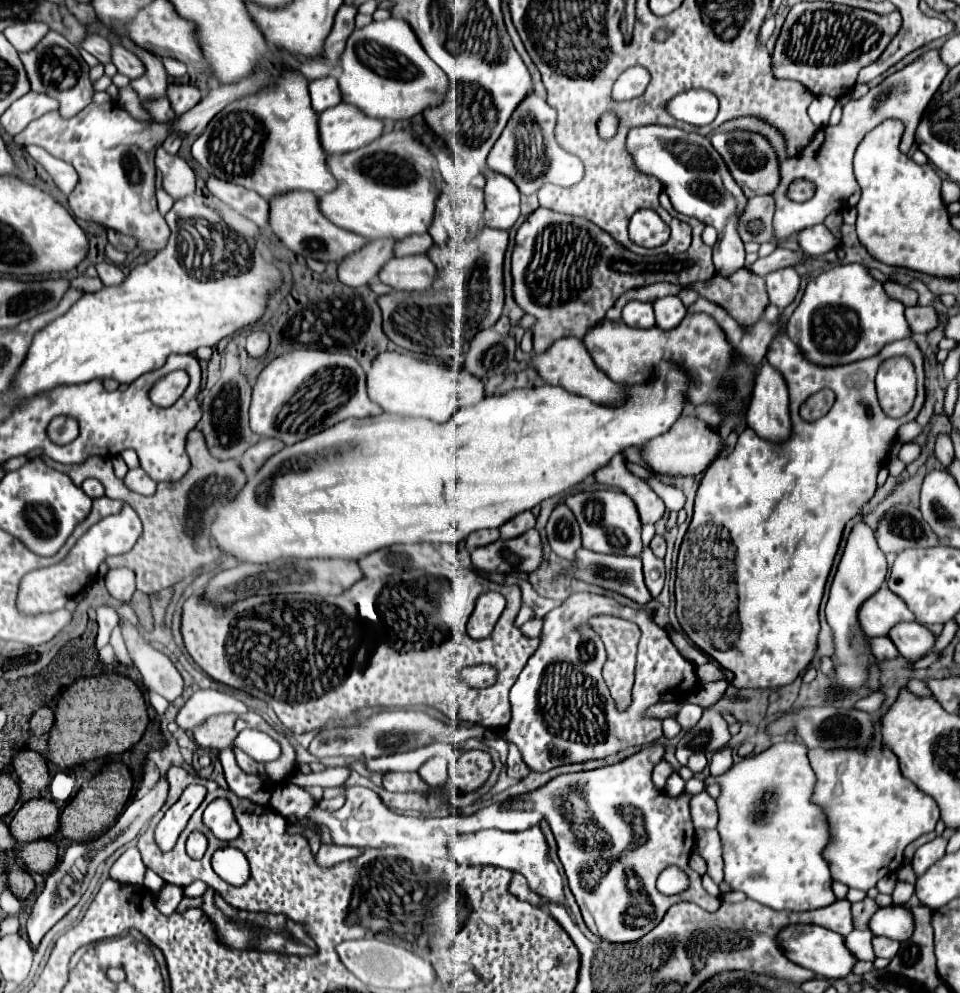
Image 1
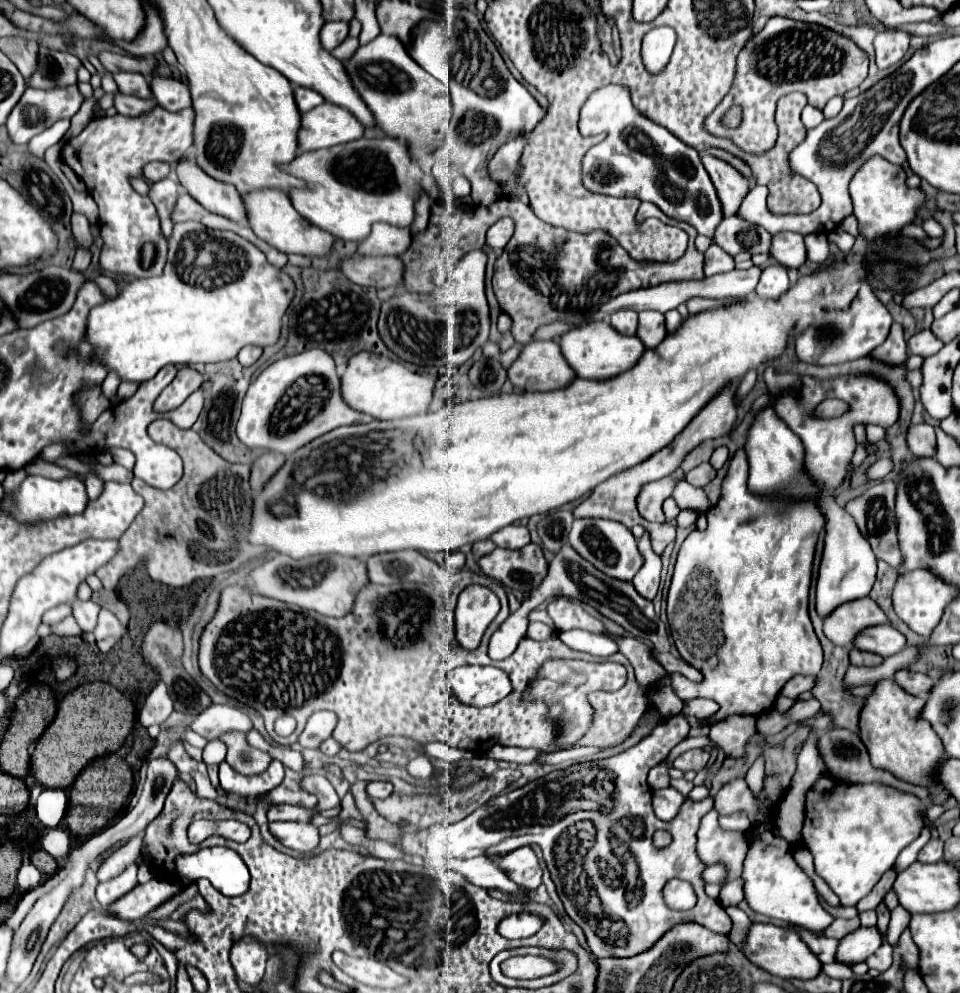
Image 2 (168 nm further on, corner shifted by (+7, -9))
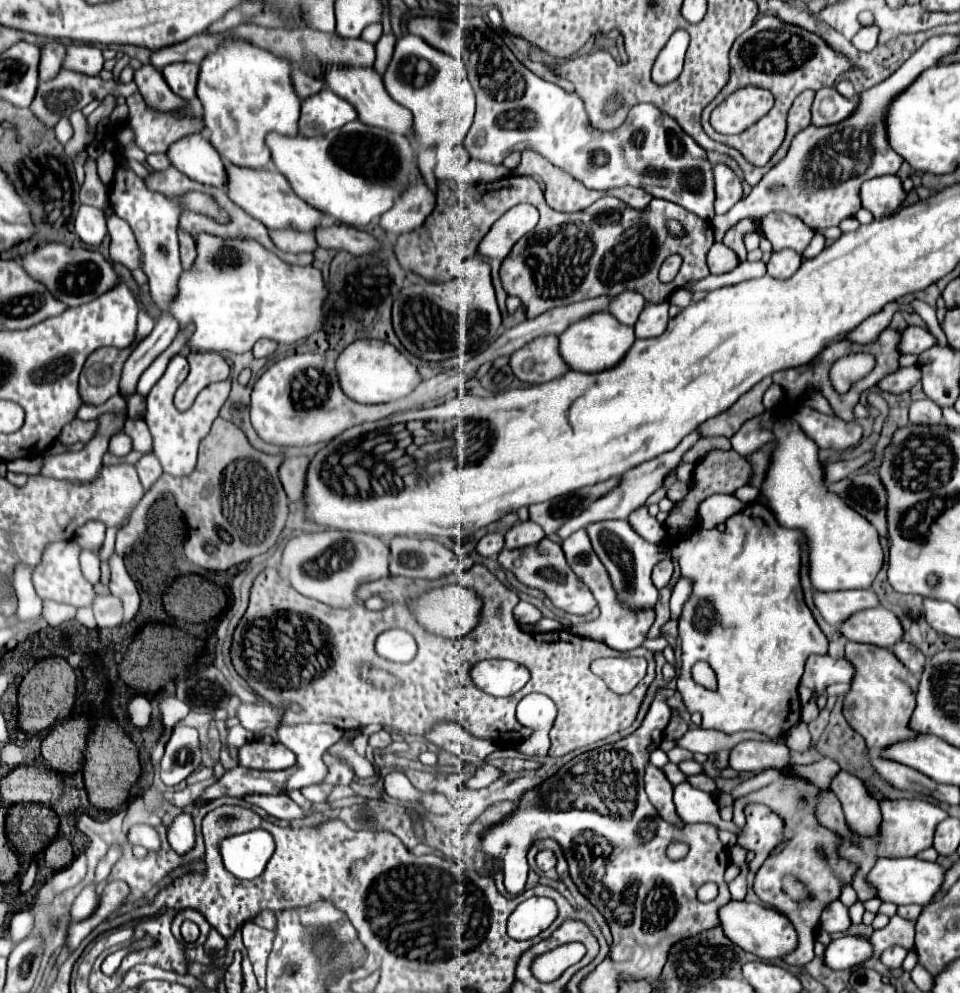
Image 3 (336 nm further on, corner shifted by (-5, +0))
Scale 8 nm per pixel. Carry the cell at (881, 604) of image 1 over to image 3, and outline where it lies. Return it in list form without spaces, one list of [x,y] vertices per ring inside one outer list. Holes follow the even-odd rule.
[[[814,590],[814,604],[822,618],[832,624],[840,626],[848,616],[864,608],[876,608],[878,598],[872,590],[846,590],[846,592],[818,592]]]

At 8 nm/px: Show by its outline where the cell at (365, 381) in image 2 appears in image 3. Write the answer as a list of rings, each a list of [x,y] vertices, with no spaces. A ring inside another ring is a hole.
[[[360,340],[346,346],[336,360],[336,372],[340,378],[340,388],[348,398],[360,404],[382,404],[408,396],[418,384],[418,370],[402,356],[392,344],[382,340]]]

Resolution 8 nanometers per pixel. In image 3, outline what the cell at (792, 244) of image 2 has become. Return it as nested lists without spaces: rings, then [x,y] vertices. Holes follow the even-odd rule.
[[[766,214],[760,220],[760,230],[762,236],[770,240],[774,250],[792,248],[798,254],[804,252],[814,236],[814,232],[800,218],[790,214]]]

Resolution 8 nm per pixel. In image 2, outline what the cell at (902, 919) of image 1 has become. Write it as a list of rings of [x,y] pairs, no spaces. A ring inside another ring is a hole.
[[[858,927],[848,933],[838,947],[838,961],[844,965],[866,961],[876,949],[884,943],[884,935],[880,935],[878,927]]]

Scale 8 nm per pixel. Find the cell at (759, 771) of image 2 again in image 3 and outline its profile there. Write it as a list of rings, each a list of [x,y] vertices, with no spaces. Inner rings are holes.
[[[764,804],[746,806],[746,826],[738,834],[738,846],[742,846],[748,852],[752,850],[756,854],[754,862],[750,862],[750,872],[756,872],[764,864],[768,852],[778,844],[782,830],[784,824],[780,822],[780,816],[772,814],[768,806]]]

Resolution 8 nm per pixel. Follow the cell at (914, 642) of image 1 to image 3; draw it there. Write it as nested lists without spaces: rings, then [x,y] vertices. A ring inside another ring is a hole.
[[[882,606],[852,614],[852,618],[846,618],[838,630],[852,642],[864,642],[884,648],[894,646],[904,634],[898,618]]]

